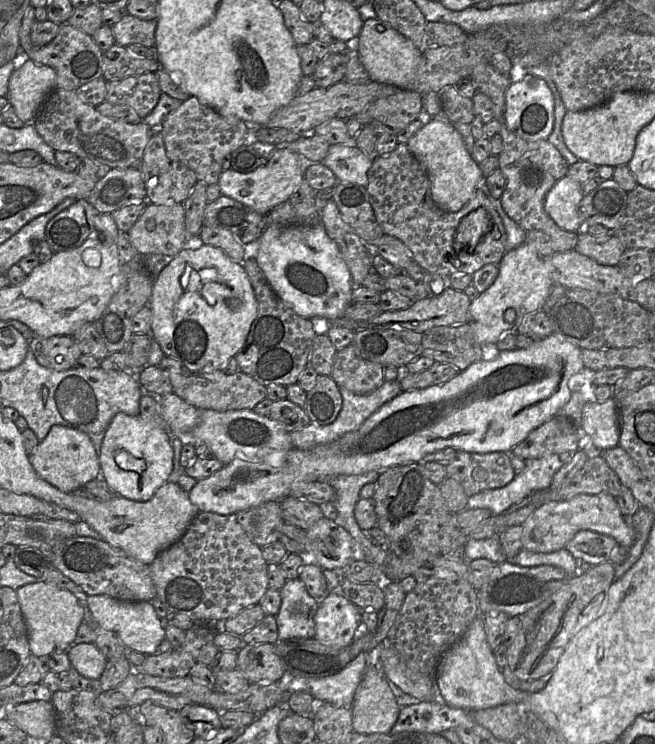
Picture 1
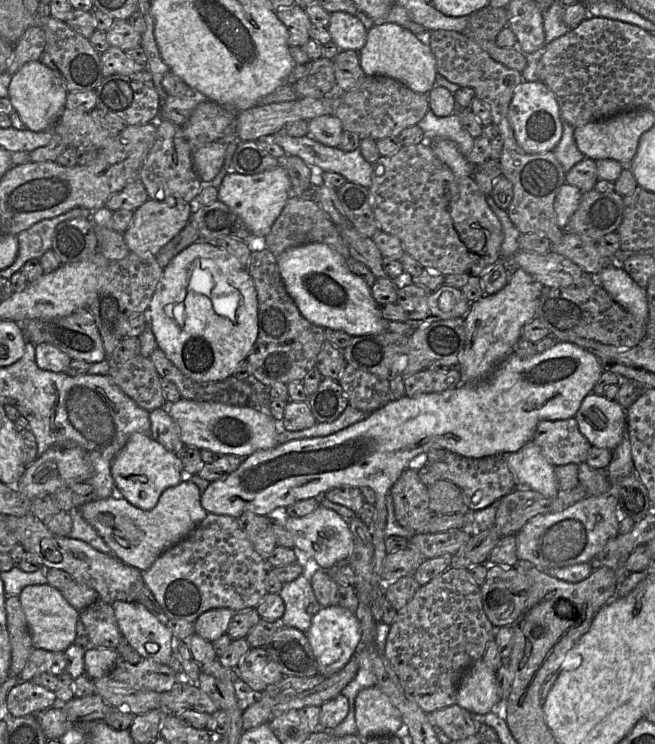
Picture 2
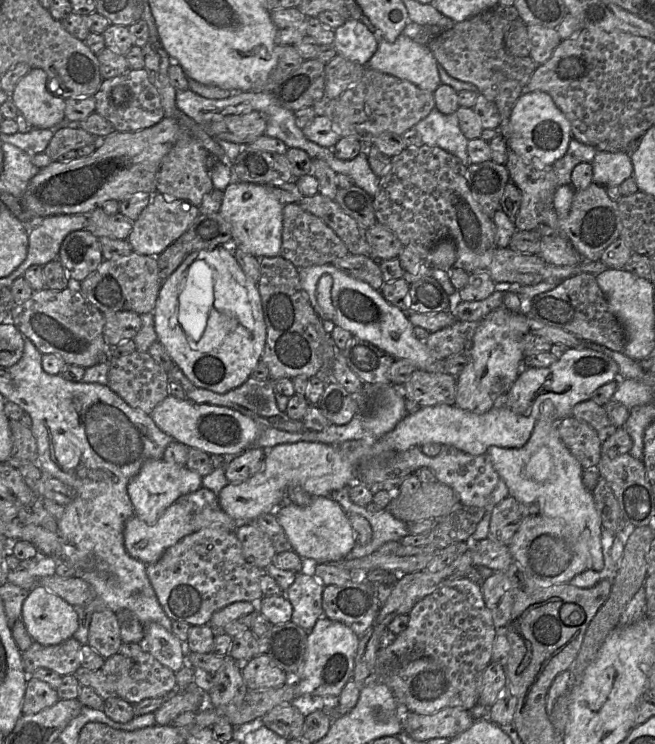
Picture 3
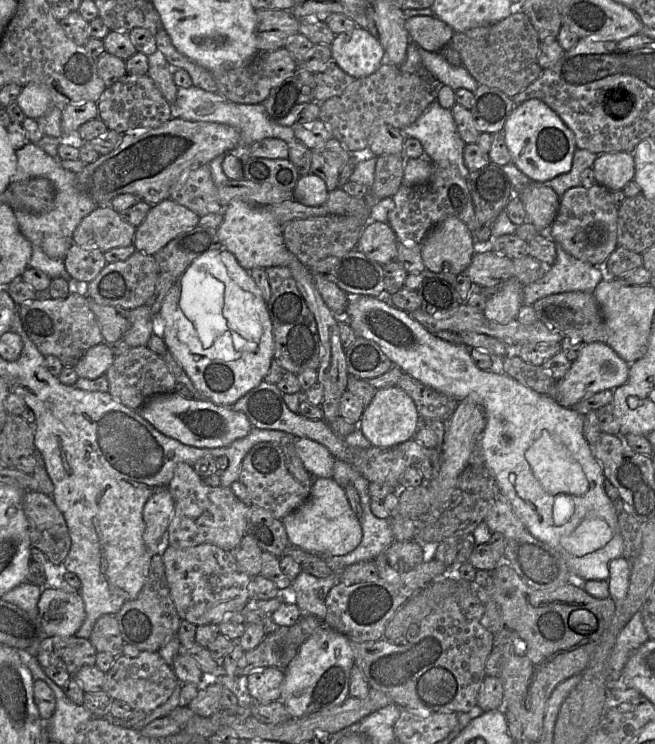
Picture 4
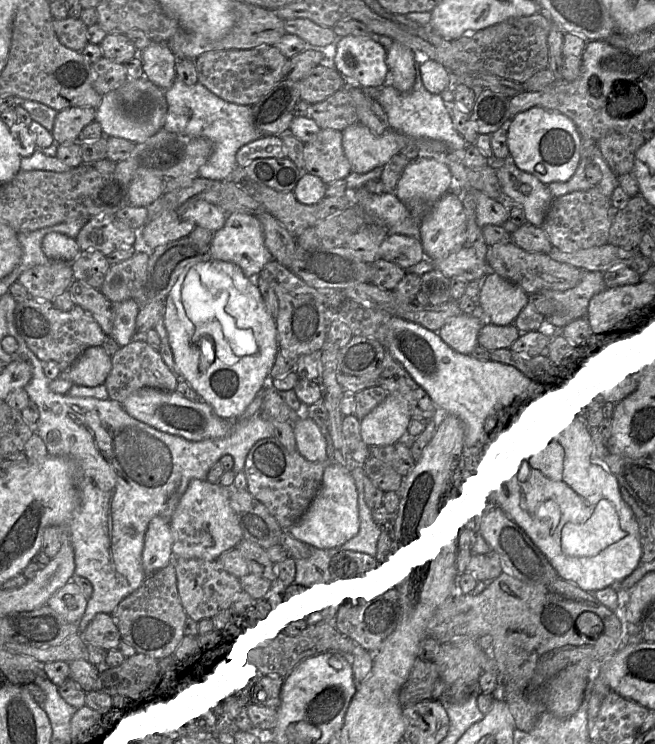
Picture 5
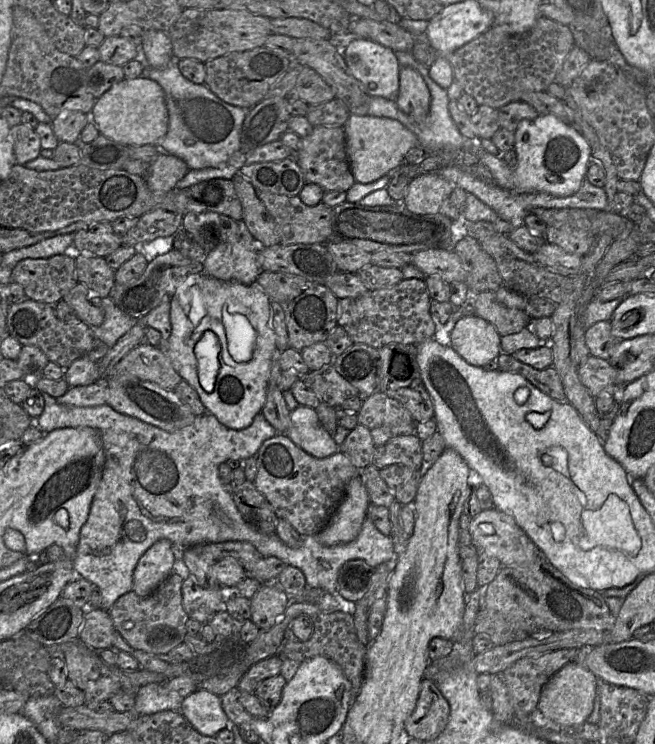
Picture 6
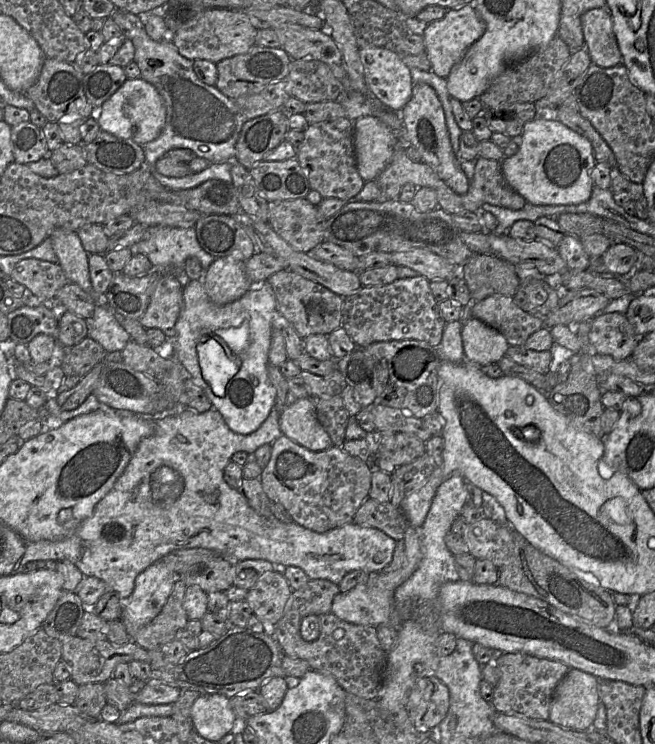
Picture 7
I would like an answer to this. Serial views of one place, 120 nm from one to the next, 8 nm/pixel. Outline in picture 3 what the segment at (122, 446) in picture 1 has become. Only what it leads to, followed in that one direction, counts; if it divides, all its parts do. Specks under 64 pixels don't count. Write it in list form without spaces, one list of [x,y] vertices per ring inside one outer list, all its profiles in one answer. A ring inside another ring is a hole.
[[[164,459],[147,460],[127,486],[135,515],[149,525],[155,524],[164,511],[180,497],[185,497],[200,489],[202,487],[202,478],[202,476],[186,466],[169,463]]]

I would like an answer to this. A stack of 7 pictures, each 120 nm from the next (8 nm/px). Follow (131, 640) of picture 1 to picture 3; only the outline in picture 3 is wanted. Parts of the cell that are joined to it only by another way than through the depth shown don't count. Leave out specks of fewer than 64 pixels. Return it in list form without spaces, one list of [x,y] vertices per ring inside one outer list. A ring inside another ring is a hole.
[[[157,623],[145,624],[144,638],[139,644],[173,672],[180,670],[187,662],[185,643]]]

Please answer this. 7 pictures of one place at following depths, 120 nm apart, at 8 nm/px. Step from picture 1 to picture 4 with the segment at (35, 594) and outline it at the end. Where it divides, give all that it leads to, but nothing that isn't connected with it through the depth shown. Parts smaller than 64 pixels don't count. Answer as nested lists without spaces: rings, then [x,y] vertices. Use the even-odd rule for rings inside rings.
[[[70,586],[44,588],[37,608],[38,619],[47,637],[74,636],[85,618],[82,597]]]

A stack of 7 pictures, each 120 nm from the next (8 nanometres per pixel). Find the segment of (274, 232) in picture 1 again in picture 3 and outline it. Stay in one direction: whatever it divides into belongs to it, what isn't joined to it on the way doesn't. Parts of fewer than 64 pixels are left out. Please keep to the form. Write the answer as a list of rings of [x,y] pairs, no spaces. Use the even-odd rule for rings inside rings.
[[[332,264],[298,269],[301,285],[323,323],[331,323],[349,331],[353,337],[372,343],[395,360],[407,359],[418,370],[443,371],[444,360],[436,360],[425,342],[416,338],[415,326],[409,321],[407,313],[389,304],[380,291],[348,276]]]

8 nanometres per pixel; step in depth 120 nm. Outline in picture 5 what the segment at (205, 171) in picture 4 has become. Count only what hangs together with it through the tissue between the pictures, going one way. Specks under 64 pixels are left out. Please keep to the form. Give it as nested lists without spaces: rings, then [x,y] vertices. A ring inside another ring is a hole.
[[[189,200],[177,210],[183,220],[192,221],[215,233],[225,225],[227,214],[217,205],[204,200]]]

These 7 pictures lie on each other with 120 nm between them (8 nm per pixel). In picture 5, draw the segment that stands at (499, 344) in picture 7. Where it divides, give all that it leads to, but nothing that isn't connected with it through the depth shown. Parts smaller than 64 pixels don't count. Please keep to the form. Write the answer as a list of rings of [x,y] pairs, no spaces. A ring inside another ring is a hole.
[[[461,314],[445,324],[439,331],[439,336],[454,351],[475,357],[475,352],[480,352],[482,348],[479,336],[486,323],[490,322],[484,318]]]

